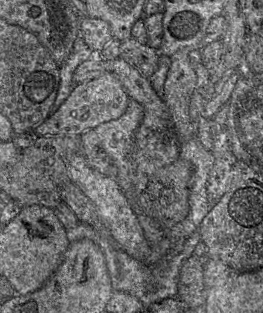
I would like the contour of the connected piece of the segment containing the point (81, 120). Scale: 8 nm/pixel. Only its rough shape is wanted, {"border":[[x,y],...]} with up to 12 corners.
{"border":[[106,71],[75,85],[33,132],[81,135],[121,117],[130,100]]}

